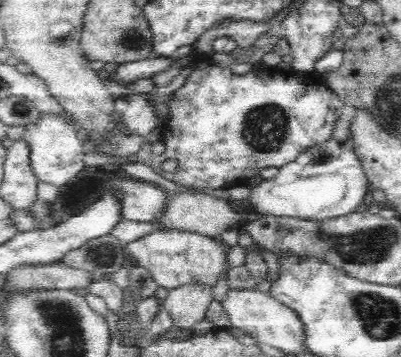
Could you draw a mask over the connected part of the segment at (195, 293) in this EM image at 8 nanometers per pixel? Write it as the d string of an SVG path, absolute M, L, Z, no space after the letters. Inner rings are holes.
M192 280L186 284L178 285L178 288L169 290L168 296L161 301L161 307L169 311L175 326L181 330L191 329L198 322L205 320L205 311L214 298L214 287L209 282Z

